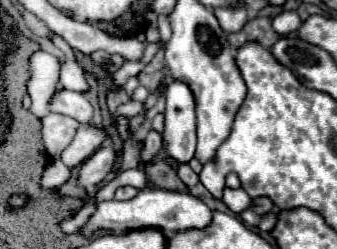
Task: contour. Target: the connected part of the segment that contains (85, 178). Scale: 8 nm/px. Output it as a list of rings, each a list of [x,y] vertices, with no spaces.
[[[108,146],[98,148],[98,150],[80,166],[80,180],[78,180],[78,184],[80,184],[84,190],[90,190],[90,188],[96,186],[98,182],[102,182],[102,180],[112,172],[112,166],[116,164],[118,156],[120,156],[120,154],[118,154],[114,148],[108,148]]]

